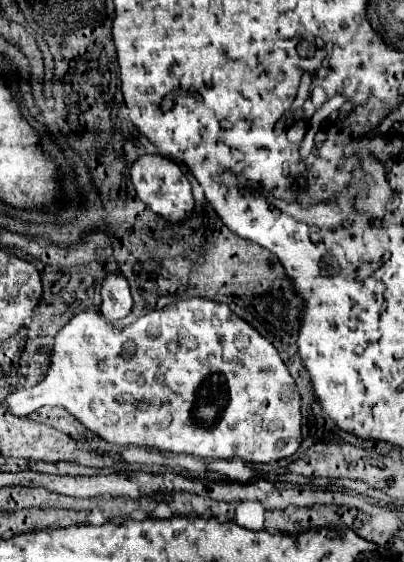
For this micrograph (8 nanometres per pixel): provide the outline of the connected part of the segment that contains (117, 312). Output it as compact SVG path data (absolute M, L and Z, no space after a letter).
M115 270L109 272L101 284L101 314L107 320L117 320L123 318L131 312L133 300L131 300L131 292L129 292L129 284L127 278Z

